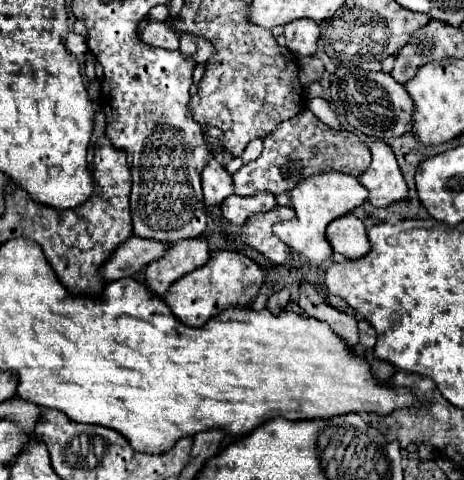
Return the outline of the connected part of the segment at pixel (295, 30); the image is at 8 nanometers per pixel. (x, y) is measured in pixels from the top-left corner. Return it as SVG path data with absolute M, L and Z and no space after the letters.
M296 19L296 21L290 21L288 25L284 25L286 45L296 57L316 55L319 36L319 24L312 19Z

